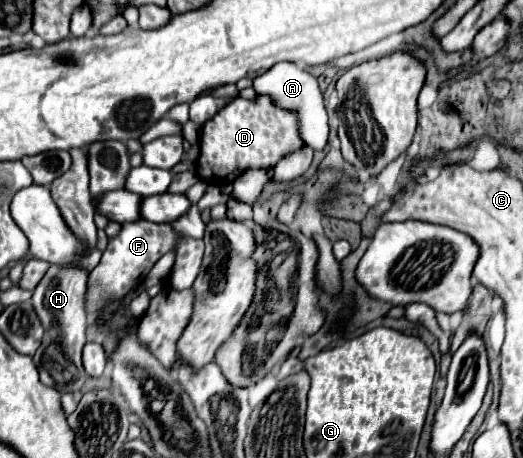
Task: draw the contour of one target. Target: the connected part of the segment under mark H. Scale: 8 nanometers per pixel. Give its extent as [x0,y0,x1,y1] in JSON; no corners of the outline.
[32,266,88,392]

